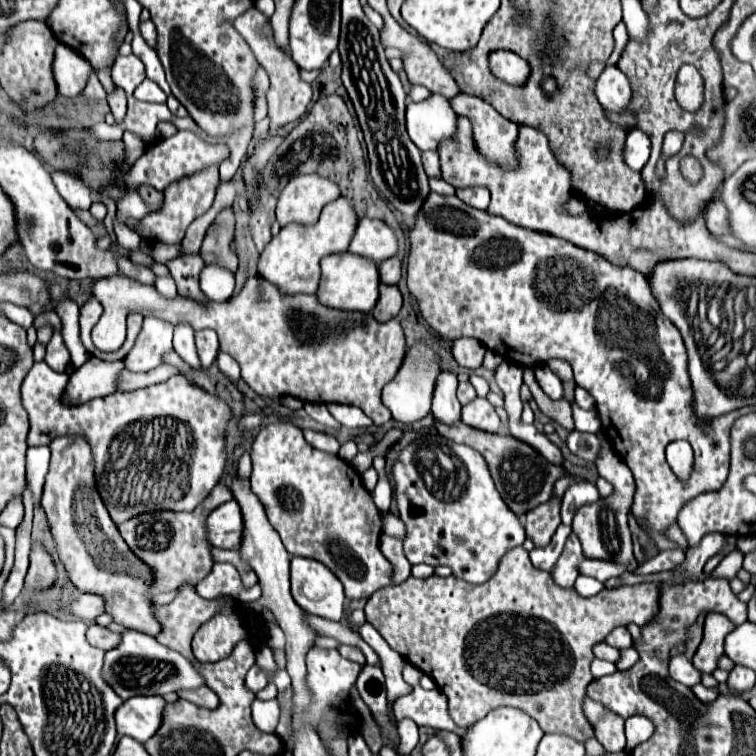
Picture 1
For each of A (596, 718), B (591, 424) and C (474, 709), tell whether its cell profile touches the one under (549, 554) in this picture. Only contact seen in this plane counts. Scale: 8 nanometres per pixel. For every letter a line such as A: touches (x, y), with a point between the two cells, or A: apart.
A: apart
B: apart
C: touches (534, 565)

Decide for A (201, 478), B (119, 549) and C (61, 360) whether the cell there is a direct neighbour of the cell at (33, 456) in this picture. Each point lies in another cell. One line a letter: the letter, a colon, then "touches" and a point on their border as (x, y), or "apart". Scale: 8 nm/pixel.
A: touches (38, 445)
B: touches (47, 472)
C: apart

